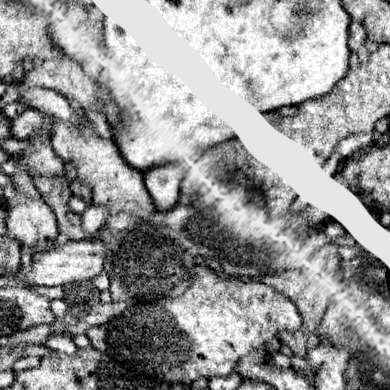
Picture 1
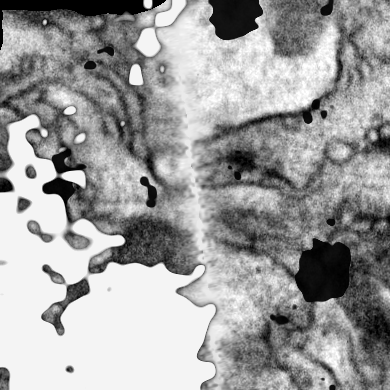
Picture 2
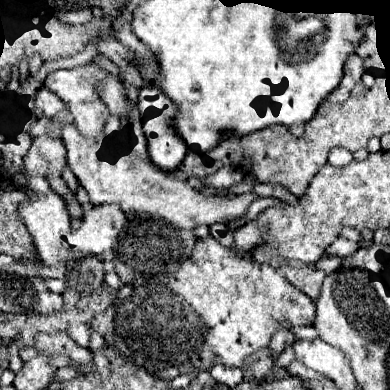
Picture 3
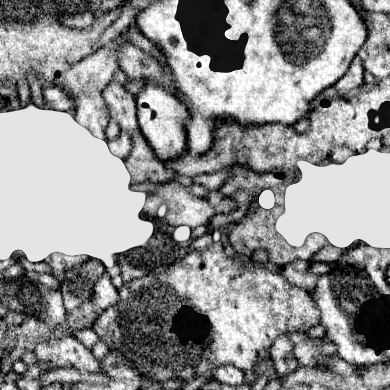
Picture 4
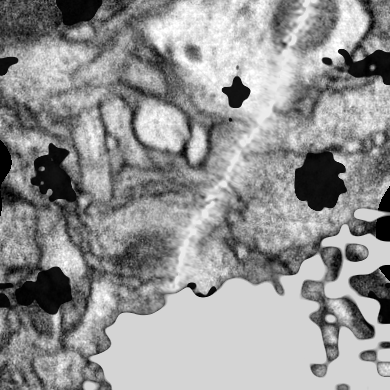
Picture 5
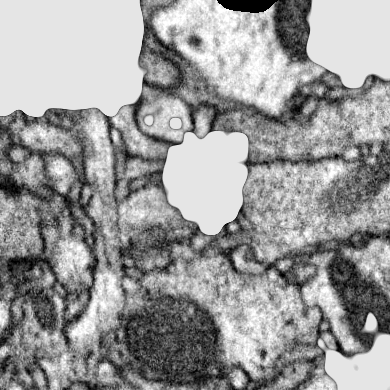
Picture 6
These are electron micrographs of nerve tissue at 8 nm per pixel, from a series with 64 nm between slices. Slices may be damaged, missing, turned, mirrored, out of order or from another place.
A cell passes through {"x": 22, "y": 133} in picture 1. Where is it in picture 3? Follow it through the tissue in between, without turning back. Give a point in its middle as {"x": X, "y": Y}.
{"x": 46, "y": 105}

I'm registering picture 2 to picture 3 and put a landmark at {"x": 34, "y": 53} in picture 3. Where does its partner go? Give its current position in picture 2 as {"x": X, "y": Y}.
{"x": 36, "y": 62}

